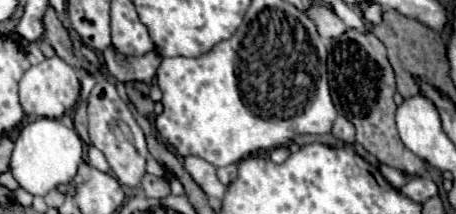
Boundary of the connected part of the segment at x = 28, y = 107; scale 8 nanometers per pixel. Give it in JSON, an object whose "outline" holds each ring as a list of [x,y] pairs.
{"outline":[[[59,56],[53,58],[45,58],[43,62],[31,66],[21,82],[19,82],[19,100],[21,100],[21,108],[27,116],[43,116],[43,118],[61,118],[67,110],[71,110],[79,98],[81,92],[81,84],[77,78],[77,72]]]}

